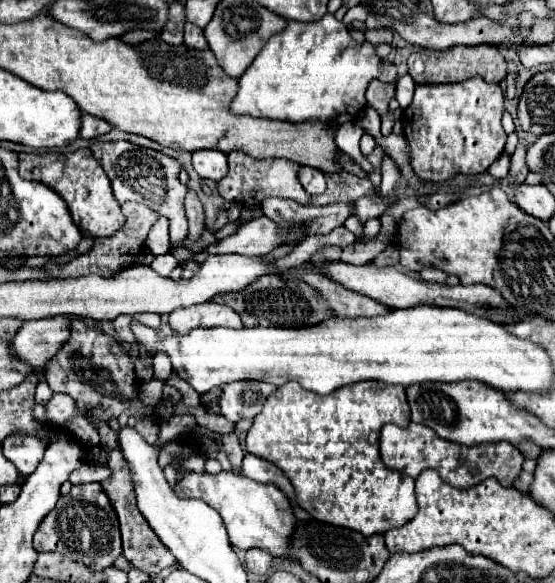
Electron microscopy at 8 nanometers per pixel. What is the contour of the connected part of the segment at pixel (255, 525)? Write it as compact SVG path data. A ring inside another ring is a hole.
M185 472L177 482L175 492L181 494L181 498L201 498L205 504L213 506L221 514L235 548L261 548L277 558L285 558L289 554L289 538L293 538L293 526L297 522L289 500L277 486L261 484L235 472L219 472L217 476L207 472Z

